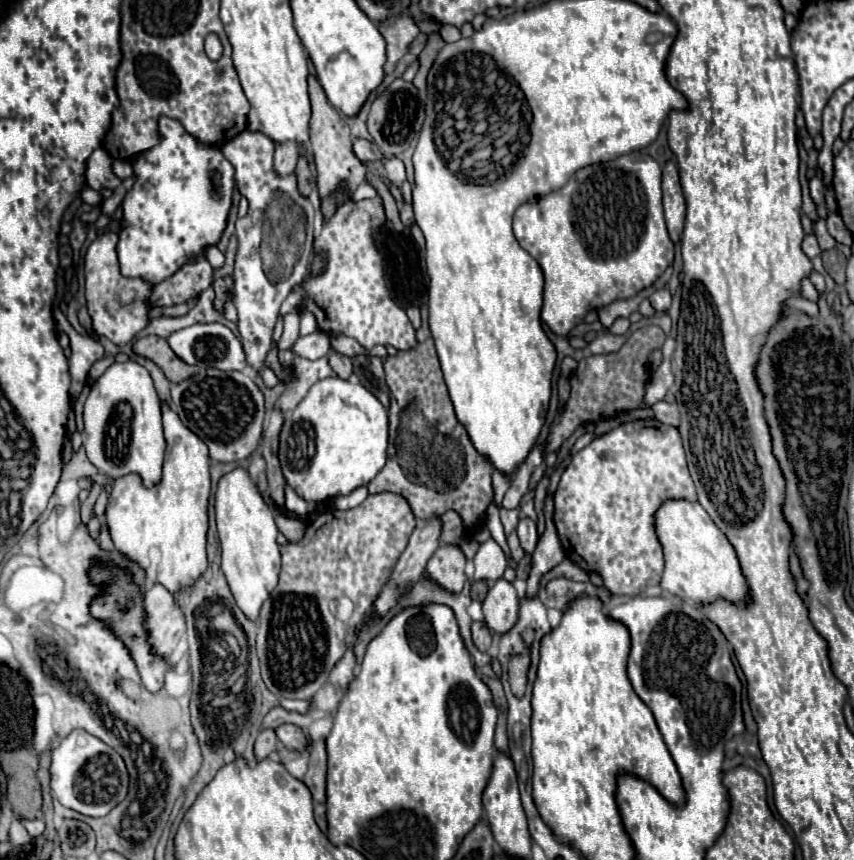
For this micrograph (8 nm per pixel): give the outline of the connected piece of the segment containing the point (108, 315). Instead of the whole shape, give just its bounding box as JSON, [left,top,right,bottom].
[85,233,151,346]

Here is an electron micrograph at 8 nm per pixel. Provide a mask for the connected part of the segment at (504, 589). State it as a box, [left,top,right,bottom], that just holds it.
[483,579,519,635]

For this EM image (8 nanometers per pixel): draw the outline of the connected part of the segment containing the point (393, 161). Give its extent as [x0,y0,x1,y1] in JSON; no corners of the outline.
[385,157,405,185]

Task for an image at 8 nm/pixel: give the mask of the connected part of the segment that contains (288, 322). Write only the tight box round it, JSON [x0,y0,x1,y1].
[277,313,300,350]

